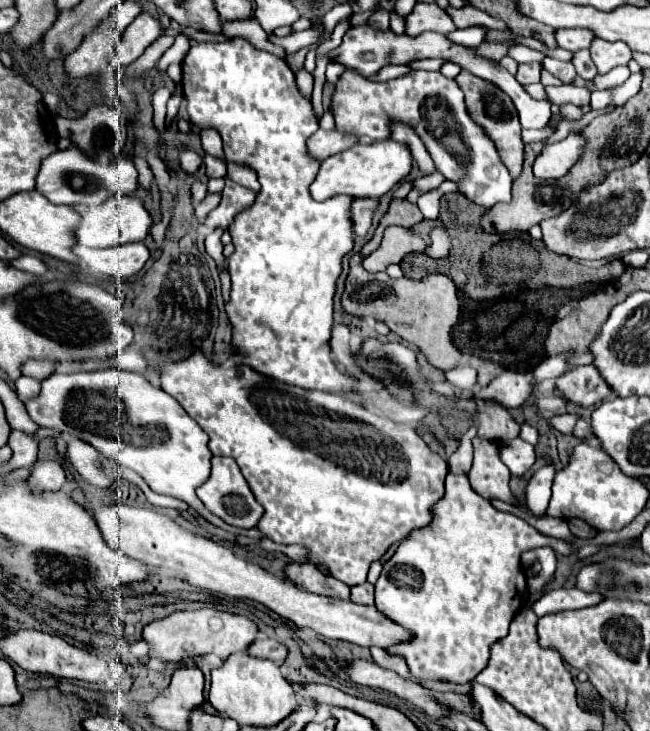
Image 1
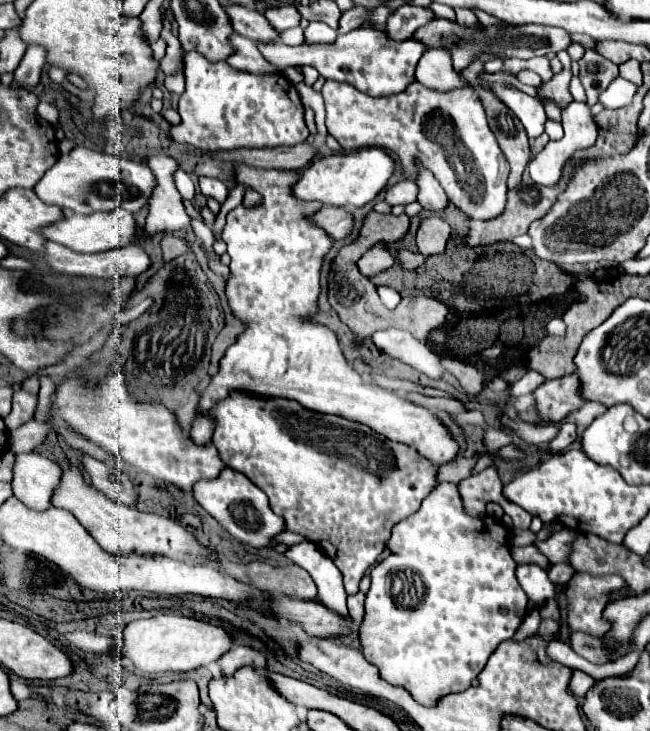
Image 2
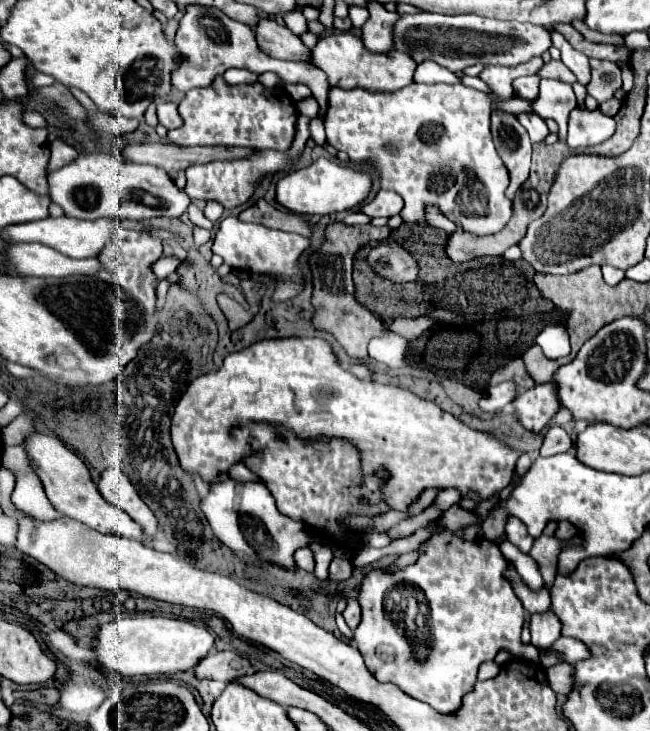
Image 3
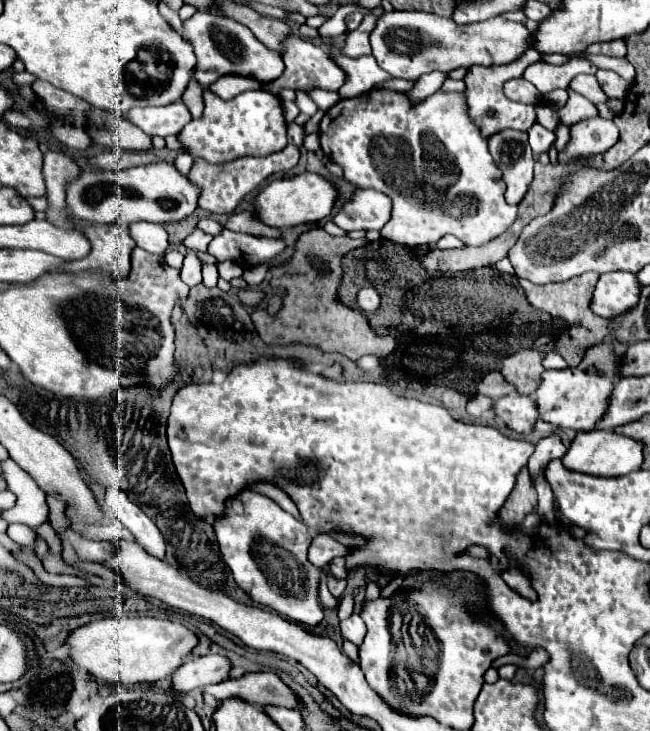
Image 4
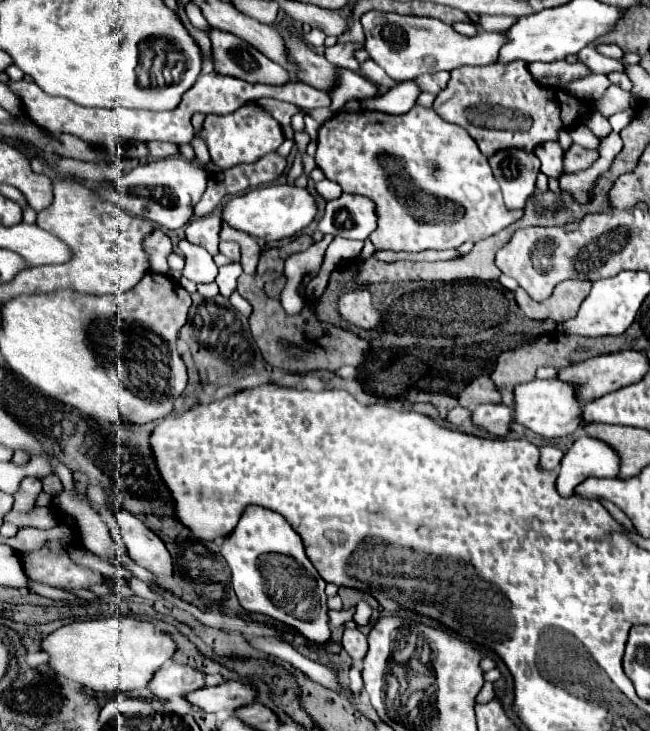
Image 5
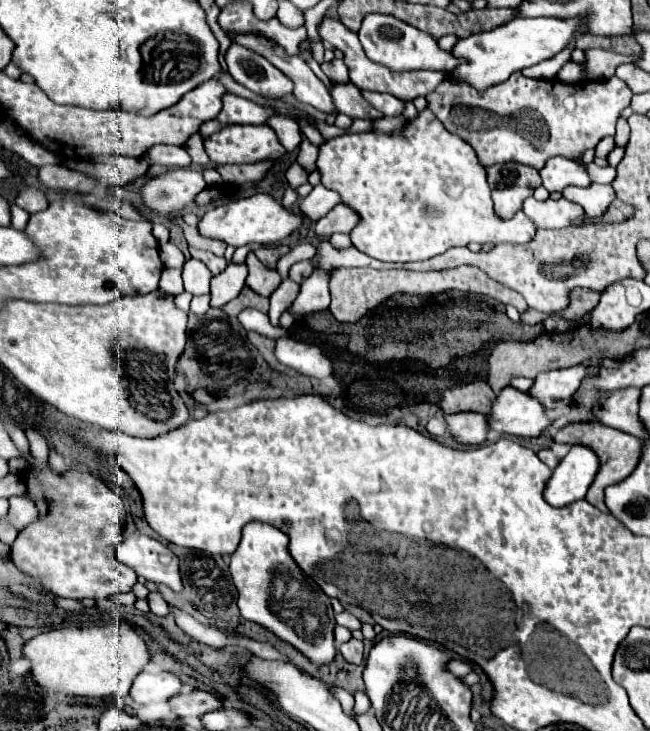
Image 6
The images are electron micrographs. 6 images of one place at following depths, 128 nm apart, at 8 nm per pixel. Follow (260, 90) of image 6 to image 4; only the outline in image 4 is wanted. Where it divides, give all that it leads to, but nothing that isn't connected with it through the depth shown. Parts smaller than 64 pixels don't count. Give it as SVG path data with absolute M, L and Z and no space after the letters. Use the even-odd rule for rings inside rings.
M196 12L192 18L184 22L184 40L188 40L196 52L196 68L192 68L192 78L202 84L210 86L214 80L218 80L222 74L240 74L240 76L252 76L260 82L272 82L282 76L284 62L282 56L276 50L266 48L250 28L244 24L216 16L210 12Z

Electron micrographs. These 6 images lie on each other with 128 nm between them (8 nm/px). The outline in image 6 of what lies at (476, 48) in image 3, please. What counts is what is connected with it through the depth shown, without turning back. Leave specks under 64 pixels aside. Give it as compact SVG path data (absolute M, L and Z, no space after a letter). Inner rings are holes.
M368 14L366 22L362 22L360 28L360 42L366 50L366 56L376 62L382 64L394 72L408 72L408 70L454 70L456 66L464 64L466 60L460 58L452 58L452 52L446 52L438 46L438 40L428 34L422 32L390 14Z

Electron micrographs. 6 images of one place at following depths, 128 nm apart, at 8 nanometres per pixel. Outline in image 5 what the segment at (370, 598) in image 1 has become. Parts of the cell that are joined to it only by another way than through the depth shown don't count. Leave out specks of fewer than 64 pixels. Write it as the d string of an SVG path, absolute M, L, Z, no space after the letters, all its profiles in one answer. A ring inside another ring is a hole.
M346 628L346 630L344 630L344 636L342 636L342 648L350 654L352 662L354 662L356 666L360 666L360 664L362 664L362 658L366 656L366 650L368 650L366 636L364 636L358 628L354 628L354 630Z

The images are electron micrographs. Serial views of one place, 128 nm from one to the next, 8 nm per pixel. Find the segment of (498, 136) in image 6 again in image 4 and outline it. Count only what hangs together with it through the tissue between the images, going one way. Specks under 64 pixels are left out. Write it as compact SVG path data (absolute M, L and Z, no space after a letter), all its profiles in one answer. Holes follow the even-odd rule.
M530 50L530 52L522 54L518 60L510 62L510 64L504 64L504 66L472 66L472 68L468 68L468 74L464 78L464 82L466 82L466 92L464 94L468 98L470 118L480 126L480 130L486 138L492 132L500 132L504 128L514 128L514 130L524 130L526 132L536 122L534 108L526 106L526 104L520 104L520 102L514 102L514 100L508 100L504 96L502 86L510 78L522 77L524 70L538 60L540 60L540 54L536 50Z

